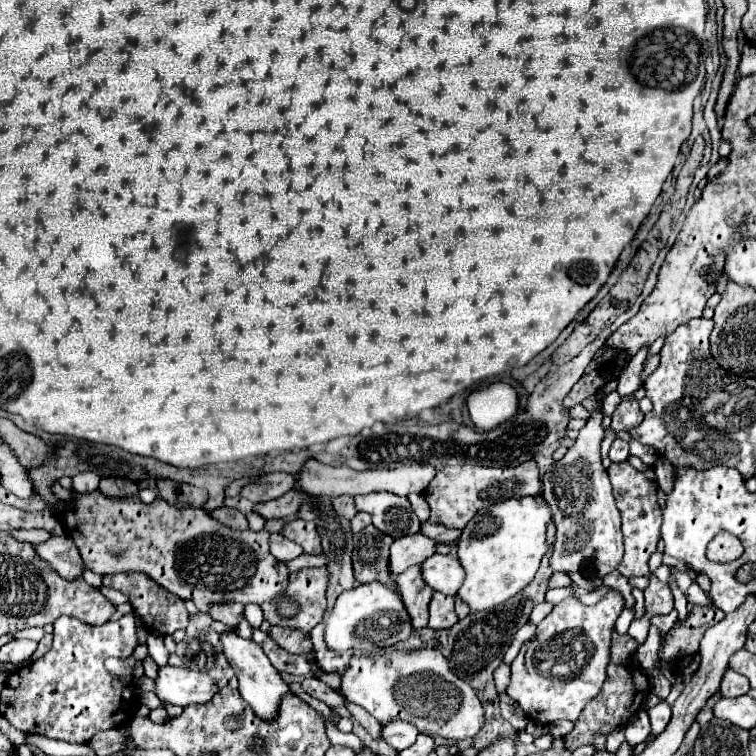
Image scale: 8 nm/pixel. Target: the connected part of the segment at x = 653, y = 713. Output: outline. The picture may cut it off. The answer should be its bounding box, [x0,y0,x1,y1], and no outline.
[647,700,671,736]

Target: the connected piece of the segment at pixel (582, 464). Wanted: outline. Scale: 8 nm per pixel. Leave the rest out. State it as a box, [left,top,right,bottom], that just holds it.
[543,404,623,588]

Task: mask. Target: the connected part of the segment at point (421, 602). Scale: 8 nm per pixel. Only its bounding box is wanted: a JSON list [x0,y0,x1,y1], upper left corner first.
[397,566,431,632]

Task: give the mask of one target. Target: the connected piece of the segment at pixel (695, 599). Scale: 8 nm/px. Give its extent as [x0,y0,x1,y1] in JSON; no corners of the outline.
[685,582,711,606]

